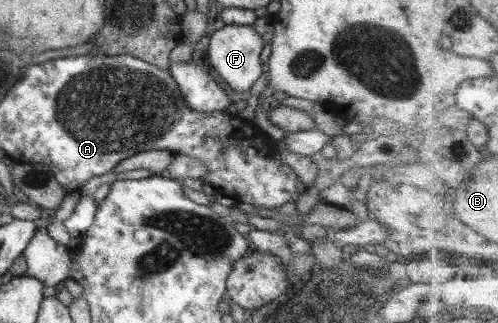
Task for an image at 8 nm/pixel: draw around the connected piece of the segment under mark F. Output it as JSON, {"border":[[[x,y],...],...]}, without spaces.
{"border":[[[228,24],[210,33],[209,40],[208,62],[210,66],[232,92],[248,95],[252,82],[260,78],[262,74],[262,66],[260,66],[260,50],[264,46],[262,38],[254,31],[252,25]]]}

